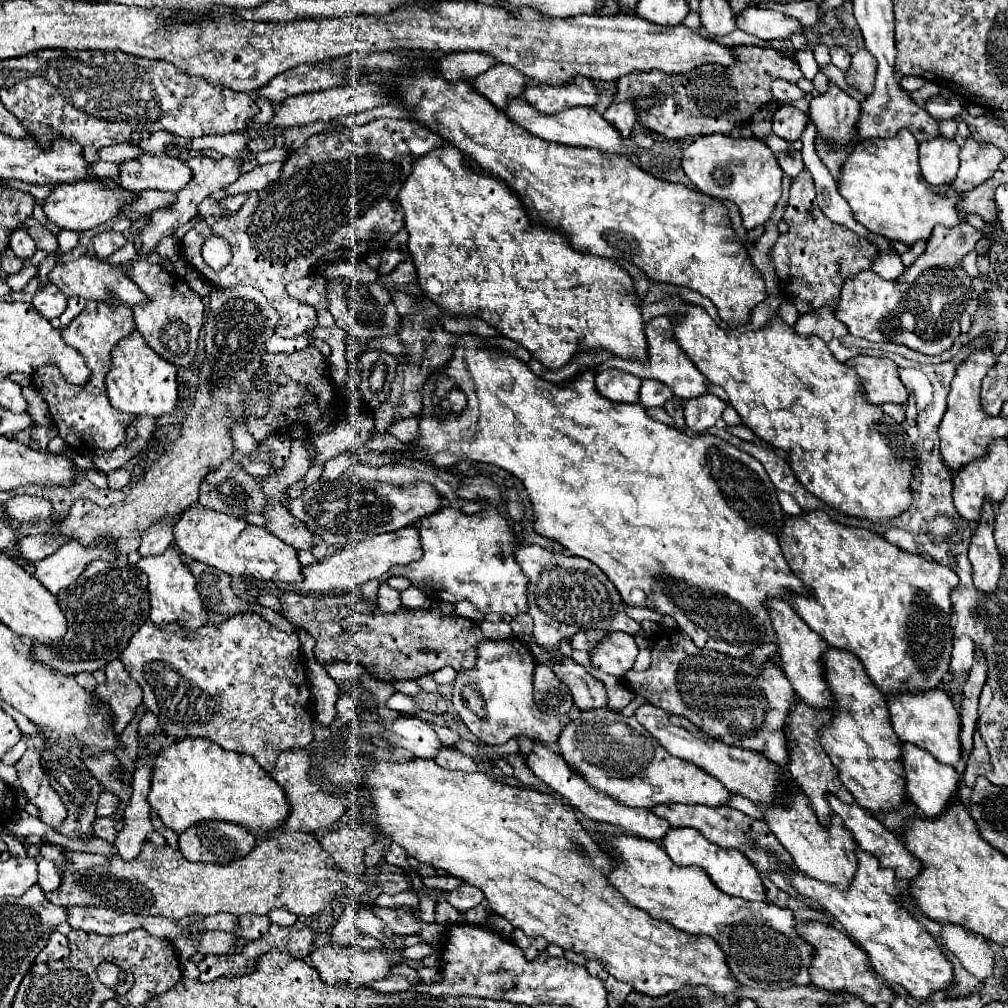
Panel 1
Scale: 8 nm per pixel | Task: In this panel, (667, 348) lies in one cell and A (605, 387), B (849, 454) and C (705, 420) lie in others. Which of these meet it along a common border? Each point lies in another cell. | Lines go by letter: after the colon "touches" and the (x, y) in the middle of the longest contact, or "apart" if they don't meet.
A: touches (621, 370)
B: touches (686, 353)
C: touches (696, 396)

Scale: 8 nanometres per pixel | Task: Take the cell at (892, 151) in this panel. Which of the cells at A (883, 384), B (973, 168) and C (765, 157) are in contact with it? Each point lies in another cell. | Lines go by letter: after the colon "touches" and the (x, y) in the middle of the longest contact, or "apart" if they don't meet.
A: apart
B: touches (953, 190)
C: apart

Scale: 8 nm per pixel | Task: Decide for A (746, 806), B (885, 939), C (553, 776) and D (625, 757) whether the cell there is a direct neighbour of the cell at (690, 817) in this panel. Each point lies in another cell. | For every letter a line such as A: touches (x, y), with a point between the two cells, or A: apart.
A: touches (745, 814)
B: touches (786, 867)
C: touches (661, 818)
D: touches (689, 803)

